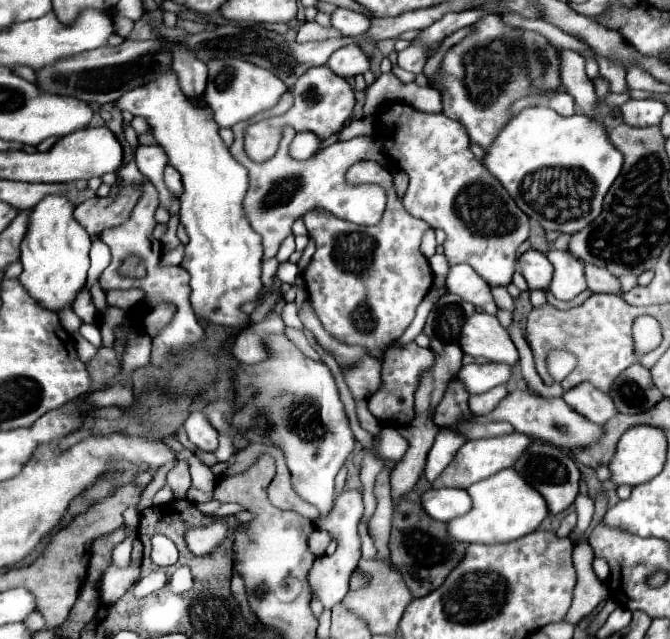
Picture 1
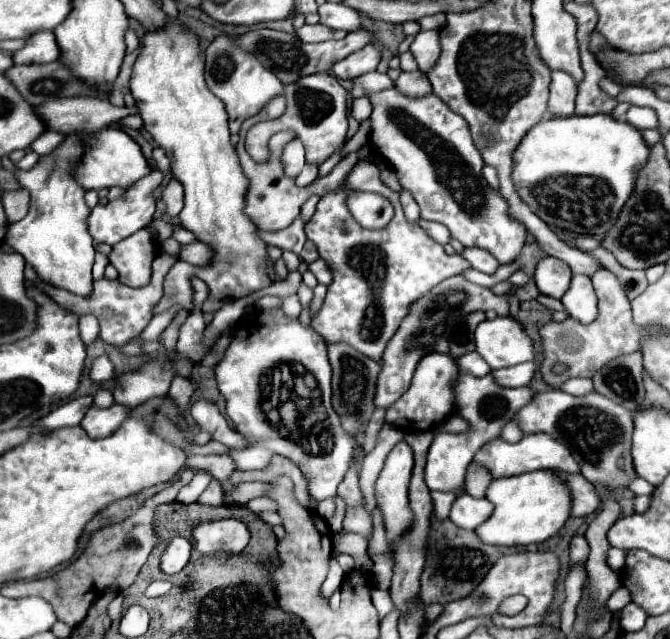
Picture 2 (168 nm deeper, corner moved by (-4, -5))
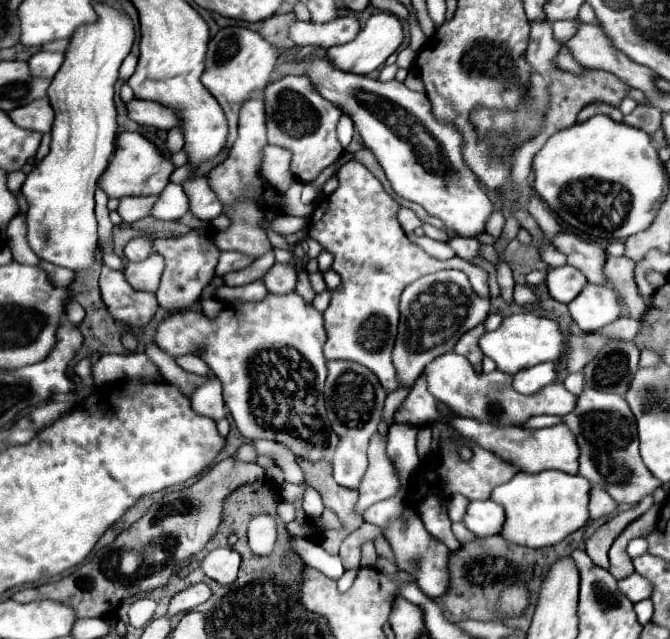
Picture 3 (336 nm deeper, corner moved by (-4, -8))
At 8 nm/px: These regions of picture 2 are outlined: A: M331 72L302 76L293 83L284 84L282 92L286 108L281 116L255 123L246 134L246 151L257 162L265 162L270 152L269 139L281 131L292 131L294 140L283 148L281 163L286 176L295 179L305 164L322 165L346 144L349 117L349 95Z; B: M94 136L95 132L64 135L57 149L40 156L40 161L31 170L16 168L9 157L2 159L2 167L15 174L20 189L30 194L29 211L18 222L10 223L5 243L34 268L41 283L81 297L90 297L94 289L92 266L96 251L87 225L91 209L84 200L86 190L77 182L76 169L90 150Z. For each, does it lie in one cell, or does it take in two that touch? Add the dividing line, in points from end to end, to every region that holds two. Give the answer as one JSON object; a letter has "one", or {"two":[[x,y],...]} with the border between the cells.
{"A":{"two":[[294,139],[297,138],[303,146],[306,162]]},"B":"one"}

